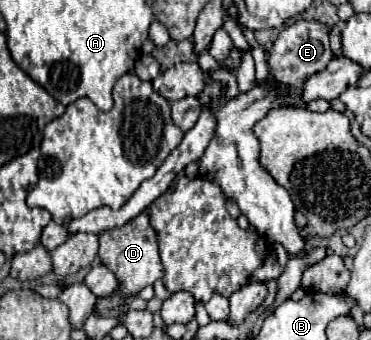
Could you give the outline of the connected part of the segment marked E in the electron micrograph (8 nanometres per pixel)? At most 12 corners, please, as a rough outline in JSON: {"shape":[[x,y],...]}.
{"shape":[[296,21],[268,53],[278,87],[302,95],[332,59],[328,27]]}

